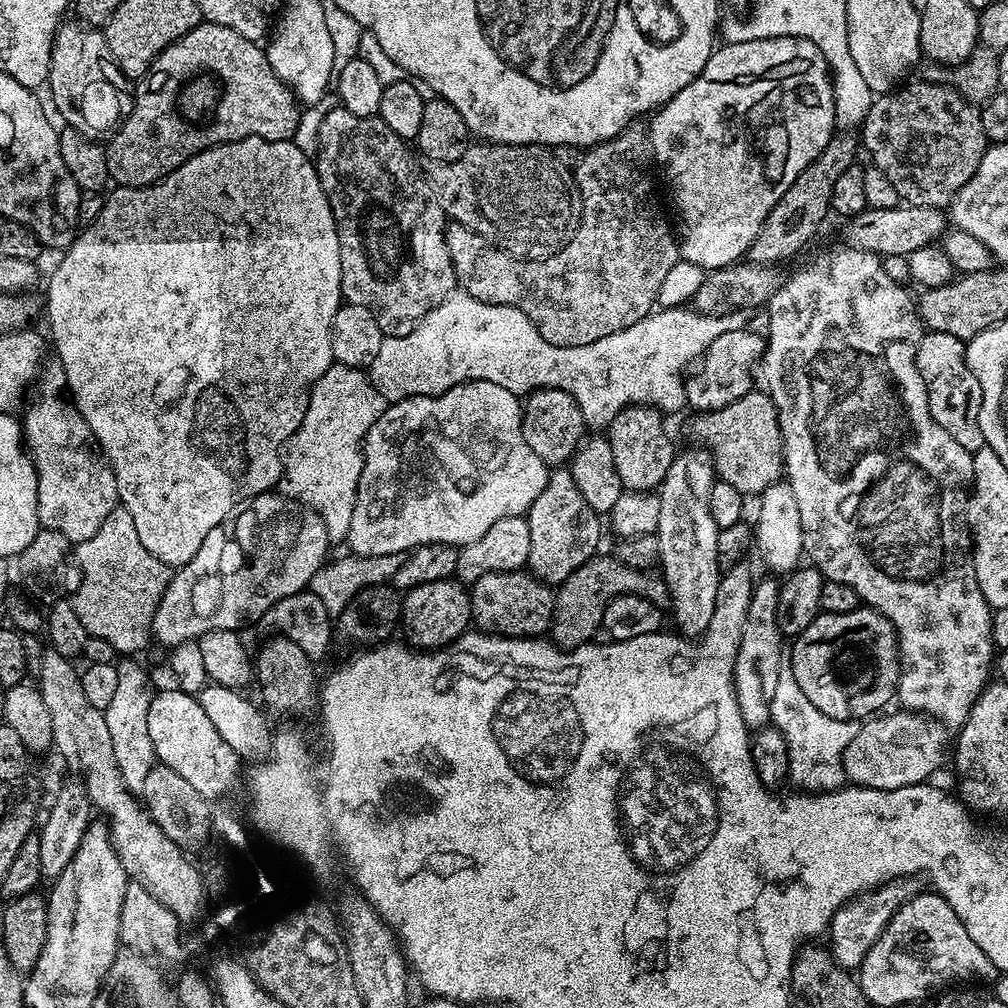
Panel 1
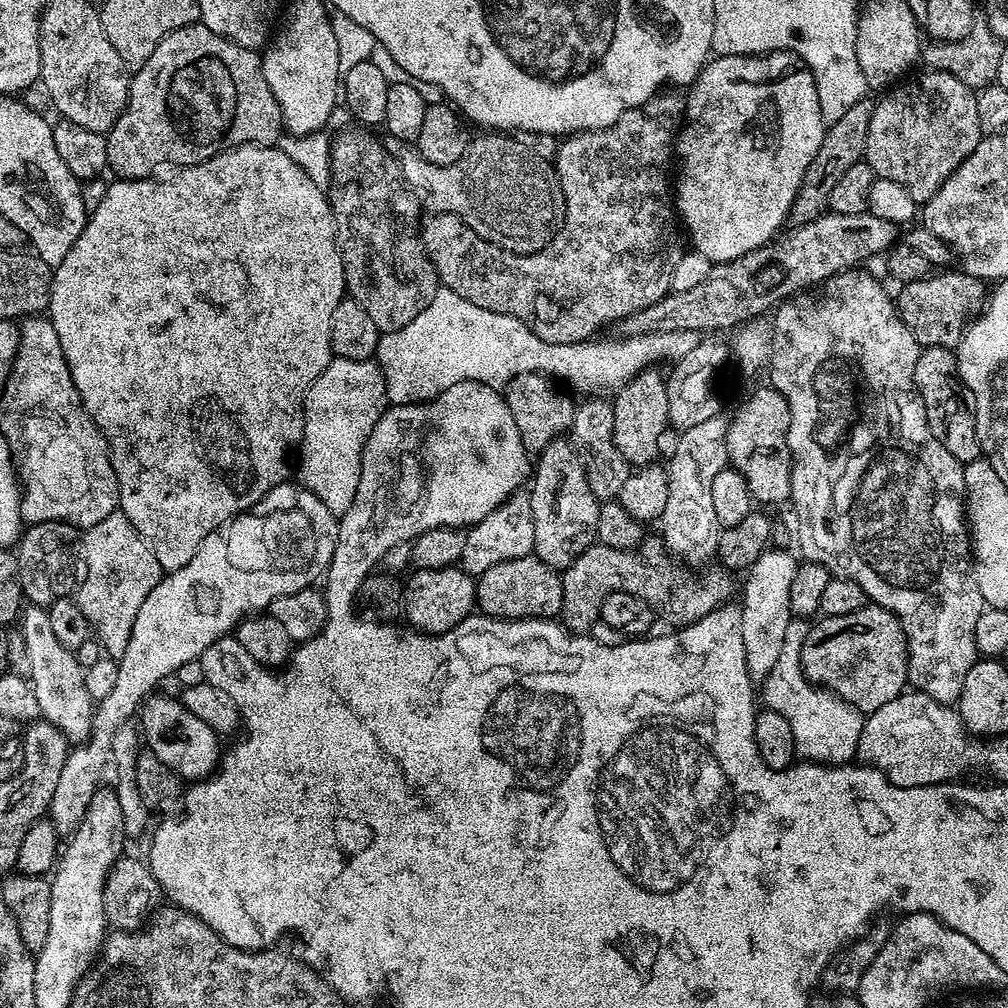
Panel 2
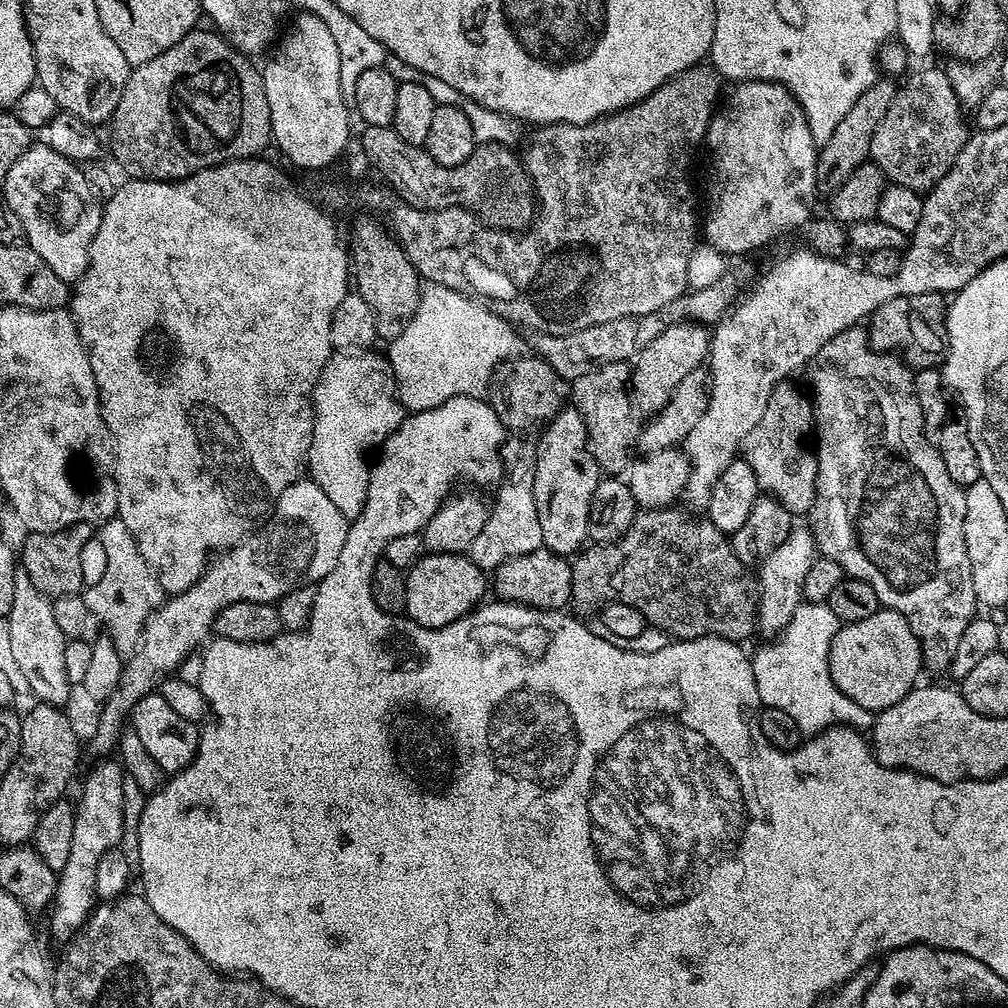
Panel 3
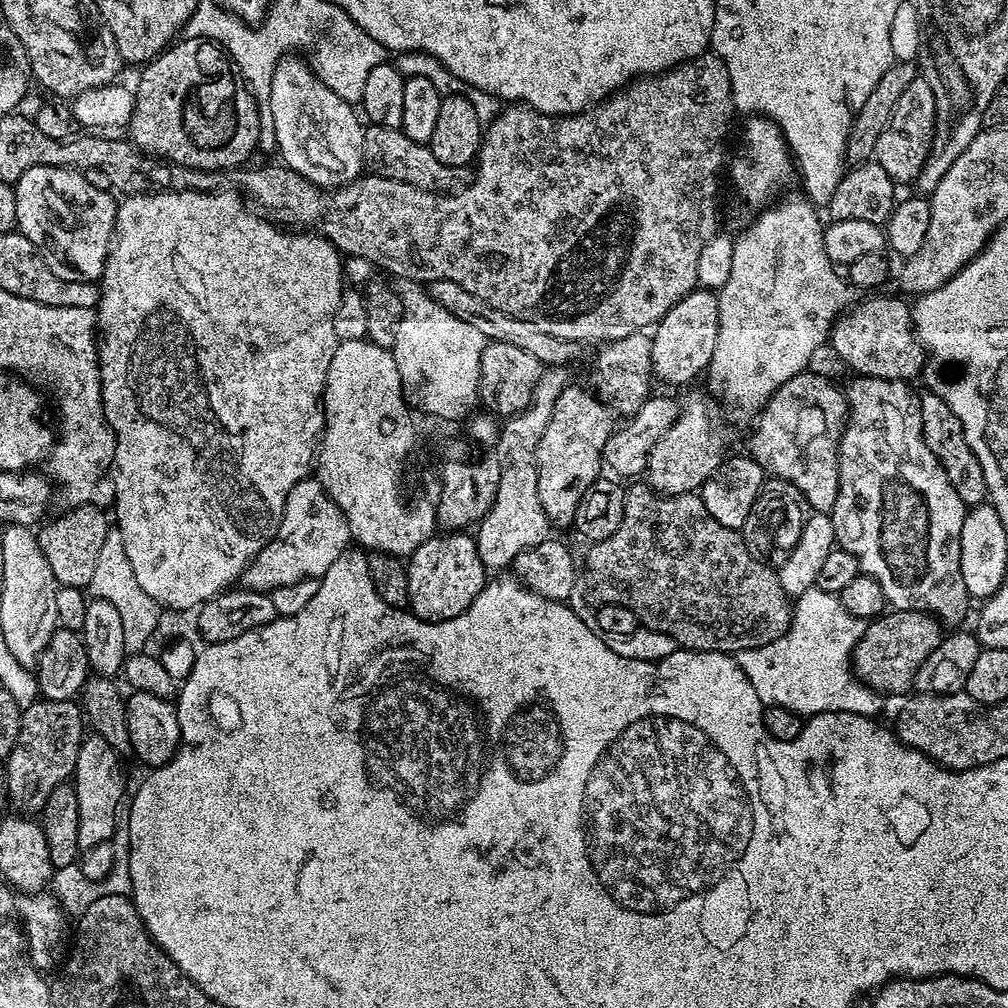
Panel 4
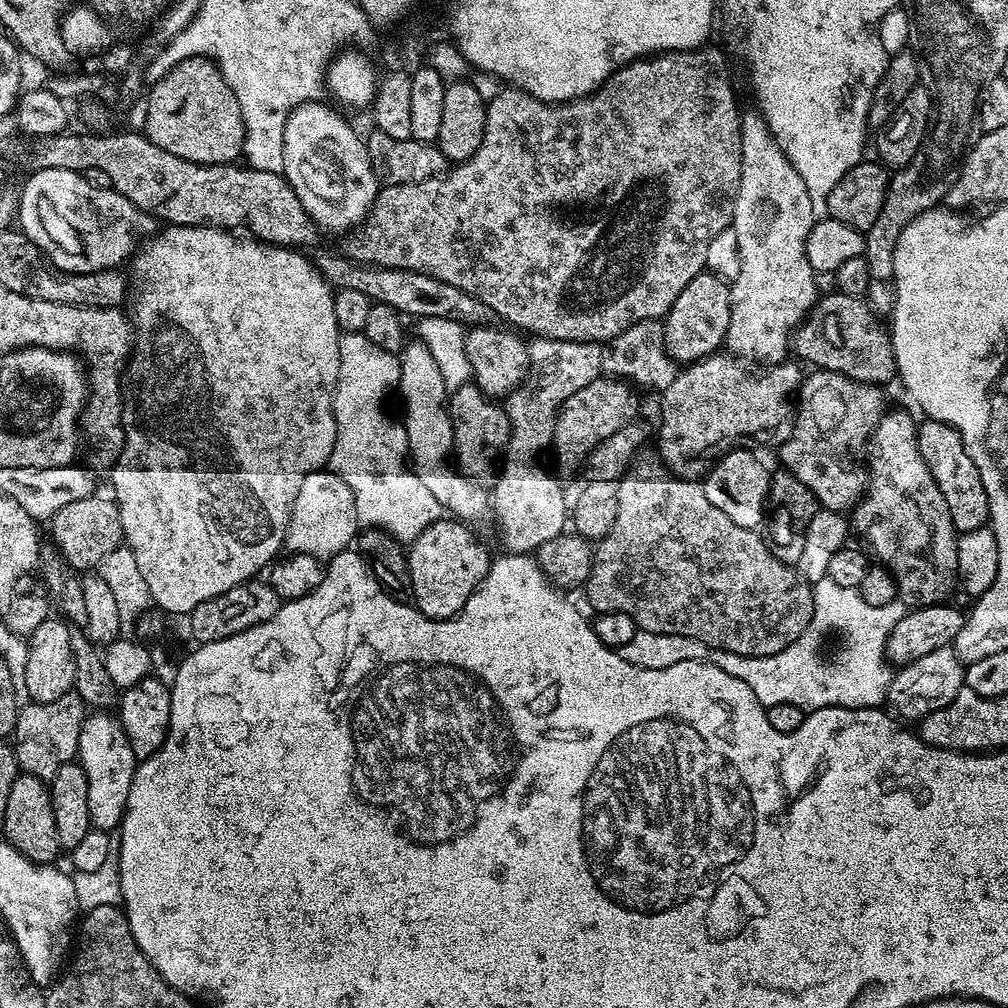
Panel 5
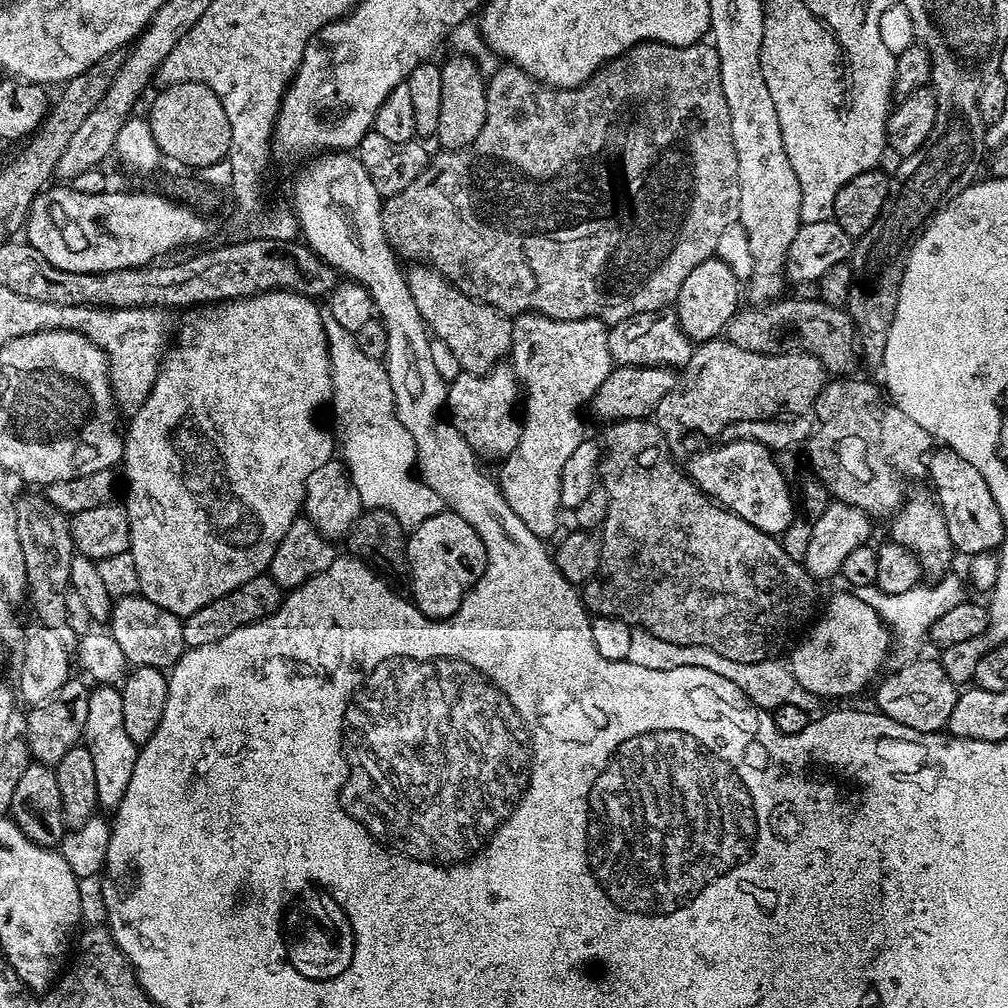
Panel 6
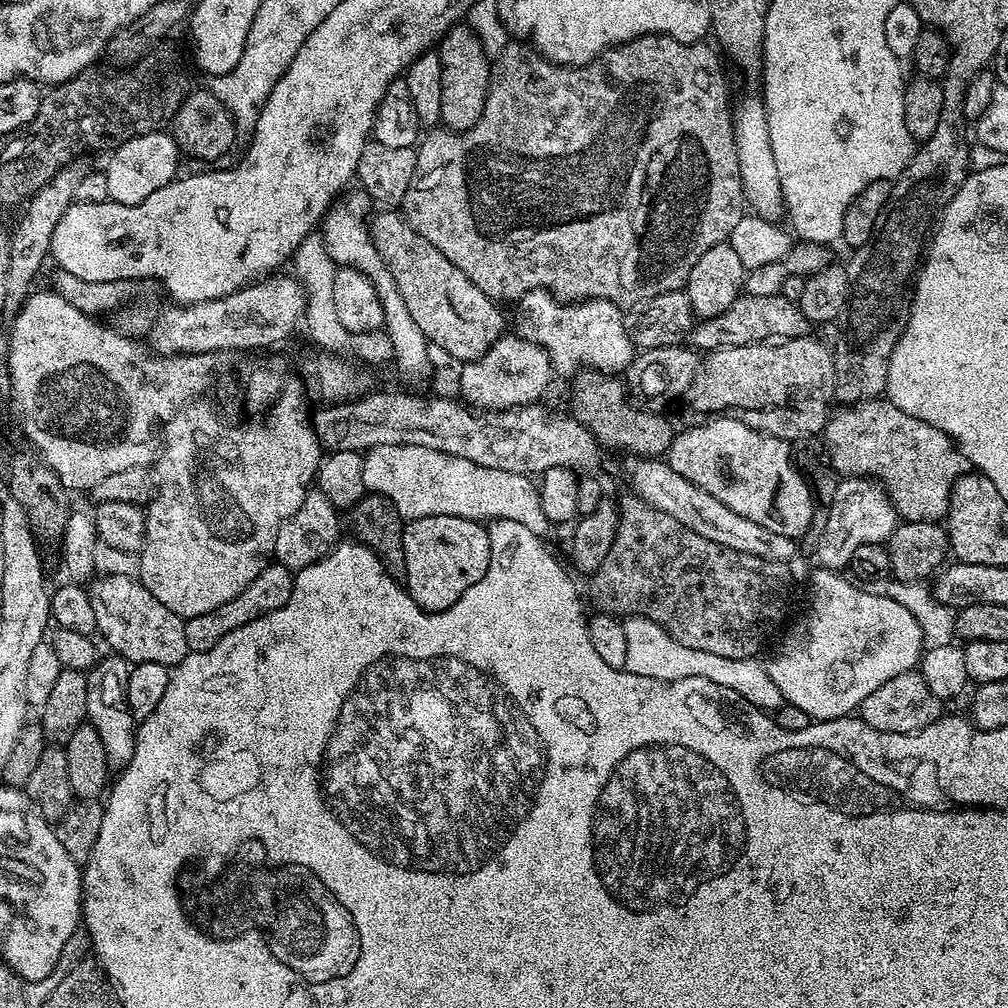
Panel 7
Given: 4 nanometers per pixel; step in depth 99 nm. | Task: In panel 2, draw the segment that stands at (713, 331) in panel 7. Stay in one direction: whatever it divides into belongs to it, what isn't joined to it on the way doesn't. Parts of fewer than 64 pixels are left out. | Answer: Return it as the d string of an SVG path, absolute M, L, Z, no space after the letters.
M957 270L957 272L940 272L929 274L923 280L909 280L903 285L900 297L895 297L896 311L899 312L902 322L908 325L908 329L916 335L916 341L921 346L943 344L952 346L959 341L966 325L985 307L986 304L985 281L978 276L971 276L969 272Z

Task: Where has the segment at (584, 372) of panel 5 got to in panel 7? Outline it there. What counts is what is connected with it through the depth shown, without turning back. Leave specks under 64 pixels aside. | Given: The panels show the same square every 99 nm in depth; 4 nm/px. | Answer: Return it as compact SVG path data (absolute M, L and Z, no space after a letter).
M532 288L525 296L515 301L516 328L515 335L526 338L526 342L534 342L546 350L553 369L565 378L581 370L595 370L609 374L623 373L630 366L634 355L634 341L630 335L629 325L624 325L621 305L609 300L577 300L565 302L556 299L545 288Z

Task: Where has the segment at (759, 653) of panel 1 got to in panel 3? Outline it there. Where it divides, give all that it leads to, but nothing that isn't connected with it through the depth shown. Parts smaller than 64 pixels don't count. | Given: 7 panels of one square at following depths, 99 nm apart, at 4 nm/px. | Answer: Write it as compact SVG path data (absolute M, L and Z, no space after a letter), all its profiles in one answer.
M796 526L786 538L786 542L782 542L782 546L778 546L778 550L774 550L774 554L770 554L770 558L766 558L763 564L759 565L756 622L759 631L761 633L764 631L768 635L765 637L775 638L779 636L790 622L790 618L794 618L794 610L802 602L802 582L806 582L806 574L809 573L810 566L816 560L817 555L816 539L812 536L811 527L800 528L800 526Z

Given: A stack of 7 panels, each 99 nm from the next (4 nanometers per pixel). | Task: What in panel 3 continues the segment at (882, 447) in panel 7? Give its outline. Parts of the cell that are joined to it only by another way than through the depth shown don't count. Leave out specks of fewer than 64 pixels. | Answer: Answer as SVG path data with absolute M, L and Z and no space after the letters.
M792 382L777 384L770 394L770 402L766 402L766 411L758 426L746 434L742 445L742 459L754 470L754 478L758 478L761 493L773 496L793 517L807 517L812 510L812 503L816 497L816 479L818 478L818 462L815 451L810 447L810 437L814 432L814 417L812 415L812 401L809 393L803 387L795 388Z

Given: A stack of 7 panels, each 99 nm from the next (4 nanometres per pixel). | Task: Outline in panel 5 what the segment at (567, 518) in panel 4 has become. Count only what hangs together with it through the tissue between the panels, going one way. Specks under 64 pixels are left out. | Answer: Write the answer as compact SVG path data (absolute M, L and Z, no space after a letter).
M607 374L599 380L590 382L590 386L582 386L582 390L570 394L556 415L556 425L552 435L551 451L556 452L556 464L564 472L572 472L587 461L588 455L600 445L610 434L622 430L622 426L633 423L640 412L640 396L627 380Z

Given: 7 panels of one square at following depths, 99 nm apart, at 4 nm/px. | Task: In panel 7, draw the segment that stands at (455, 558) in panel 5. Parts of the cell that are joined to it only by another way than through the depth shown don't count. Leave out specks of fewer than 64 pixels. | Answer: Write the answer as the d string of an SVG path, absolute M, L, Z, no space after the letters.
M427 516L405 523L402 534L402 550L406 554L406 591L412 601L426 612L445 612L478 578L486 574L490 566L490 538L488 529L479 520L467 520L461 516Z

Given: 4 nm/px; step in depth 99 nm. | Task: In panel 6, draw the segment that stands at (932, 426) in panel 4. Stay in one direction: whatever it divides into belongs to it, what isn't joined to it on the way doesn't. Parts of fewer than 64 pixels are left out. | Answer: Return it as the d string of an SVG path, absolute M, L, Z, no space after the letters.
M940 446L929 455L926 461L926 476L927 479L932 479L931 491L946 518L946 534L950 534L953 549L957 553L964 552L965 557L979 552L996 552L1006 538L1006 525L1002 522L1002 514L998 514L998 506L994 502L994 494L990 494L990 486L986 486L986 478L978 474L977 468L970 466L966 458L962 458L952 449Z

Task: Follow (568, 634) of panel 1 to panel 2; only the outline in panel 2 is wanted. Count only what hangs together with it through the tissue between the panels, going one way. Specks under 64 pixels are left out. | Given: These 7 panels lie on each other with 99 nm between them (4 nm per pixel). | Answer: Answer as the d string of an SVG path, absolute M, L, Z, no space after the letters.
M599 542L591 544L572 565L563 569L562 610L559 619L565 628L573 634L588 634L600 623L602 602L610 598L610 594L629 592L642 602L651 606L653 613L660 616L668 626L687 626L697 624L704 616L713 612L721 604L731 601L732 580L725 569L719 566L709 567L697 578L691 567L685 566L667 551L660 553L651 560L648 556L636 556L635 551L614 550Z

